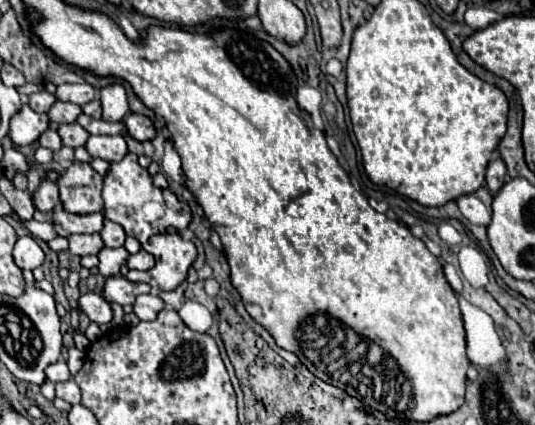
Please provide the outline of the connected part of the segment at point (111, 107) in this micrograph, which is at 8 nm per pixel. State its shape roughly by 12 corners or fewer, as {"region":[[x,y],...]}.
{"region":[[121,83],[101,87],[105,121],[123,121],[129,113]]}

